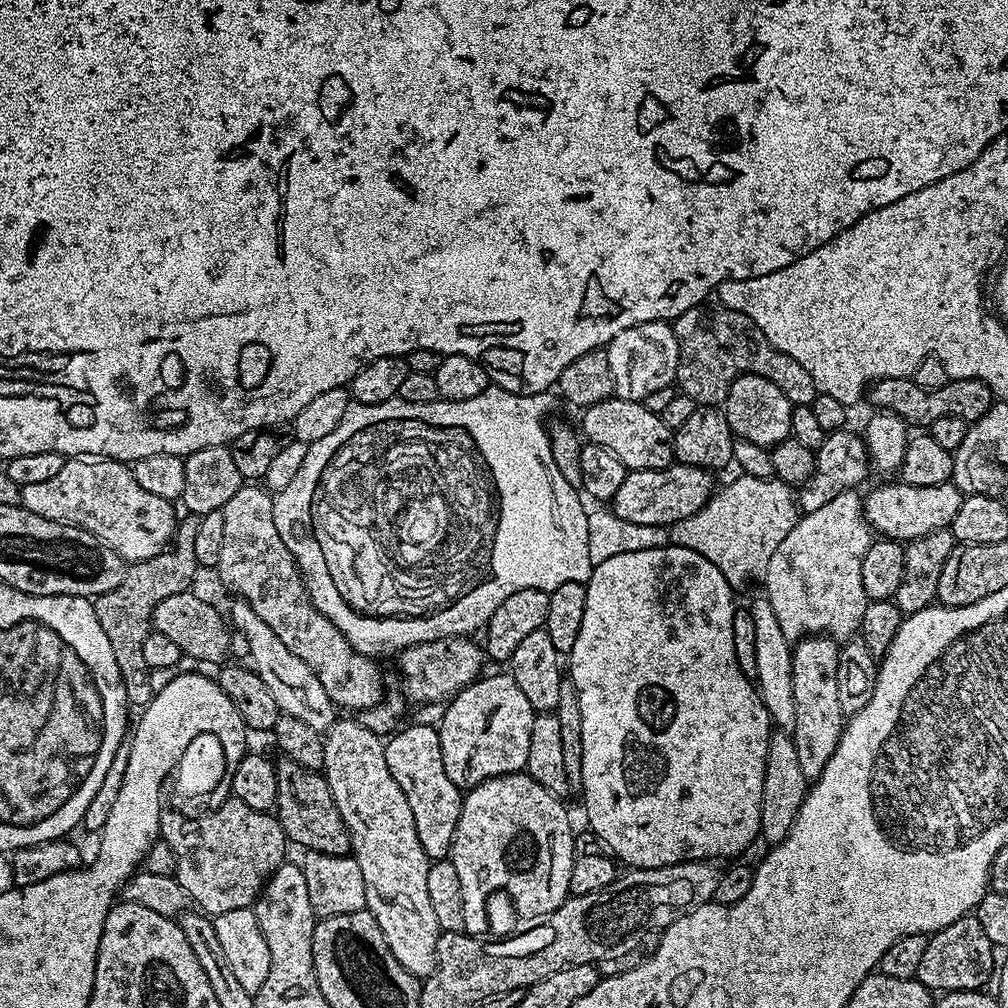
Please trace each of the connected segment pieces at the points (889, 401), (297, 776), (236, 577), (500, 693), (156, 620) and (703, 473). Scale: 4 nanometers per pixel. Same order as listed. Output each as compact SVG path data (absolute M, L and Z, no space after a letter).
M909 377L902 378L882 378L875 381L867 389L866 400L869 400L876 410L886 412L896 412L898 418L902 418L905 424L909 426L926 426L930 422L934 422L934 418L942 418L943 416L960 416L969 422L982 418L982 414L986 414L986 410L990 410L994 403L993 389L989 388L983 380L953 380L949 379L946 386L942 386L942 390L922 390L922 386L918 386Z
M280 758L275 761L276 777L278 778L278 798L274 815L279 820L285 837L296 844L301 844L301 849L309 852L321 852L322 854L334 854L335 856L346 856L352 852L352 839L348 828L344 824L342 814L334 802L334 794L330 794L328 781L320 772L308 772L298 762L287 758Z
M245 483L244 487L226 502L223 508L223 514L226 523L222 525L222 558L218 575L236 591L235 595L244 600L278 634L278 639L285 644L310 670L314 670L314 678L322 682L322 690L330 694L330 698L336 703L337 709L356 708L363 710L372 708L374 705L381 703L384 696L384 676L380 673L380 668L375 659L370 656L364 656L354 646L350 646L348 639L312 604L312 599L308 597L308 591L304 585L304 577L300 574L300 568L296 565L296 560L286 550L286 542L282 542L282 534L278 534L278 526L274 526L274 506L272 505L272 496L269 495L263 487L255 483Z
M510 674L504 676L481 675L472 681L455 696L447 701L448 709L438 723L440 745L442 746L442 766L446 766L446 778L454 782L462 790L467 790L486 782L490 778L509 776L512 772L527 769L530 758L530 726L534 726L533 712L530 702L526 702L526 694L518 690L518 682Z
M189 590L170 594L170 598L158 602L152 615L153 629L166 634L166 638L171 638L187 659L189 656L192 660L205 660L208 664L216 664L215 666L223 665L229 659L227 656L232 648L233 629L225 613L223 616L210 601L203 600L194 593L195 591Z
M673 462L667 468L658 470L629 471L610 501L610 509L618 518L627 522L667 529L682 518L690 518L690 514L696 514L698 510L702 510L702 506L706 506L714 491L712 476L713 473L707 468L679 462Z

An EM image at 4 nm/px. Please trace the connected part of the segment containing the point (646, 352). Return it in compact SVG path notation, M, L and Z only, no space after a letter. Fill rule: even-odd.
M655 320L630 326L606 345L606 351L610 358L610 374L614 374L614 393L623 400L643 402L646 394L667 388L676 379L678 342L671 323Z

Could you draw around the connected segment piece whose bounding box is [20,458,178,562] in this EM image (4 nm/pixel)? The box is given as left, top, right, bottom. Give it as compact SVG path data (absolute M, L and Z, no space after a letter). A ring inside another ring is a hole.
M107 458L65 459L62 470L55 478L20 489L20 504L42 518L73 524L76 528L94 534L103 544L110 545L125 562L154 559L171 545L178 523L178 515L172 509L175 508L173 501L142 490L142 486L138 486L138 478L134 478L131 467L125 461Z

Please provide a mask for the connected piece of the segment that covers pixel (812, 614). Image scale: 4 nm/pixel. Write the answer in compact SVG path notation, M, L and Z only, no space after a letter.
M856 490L838 494L838 498L826 502L826 506L805 512L797 519L794 530L790 530L790 534L778 542L778 550L774 550L770 566L766 566L762 577L763 591L788 641L799 642L806 636L823 634L843 642L859 633L869 603L866 590L862 590L862 558L866 558L866 550L873 539L874 533L864 519L864 501L861 493Z

